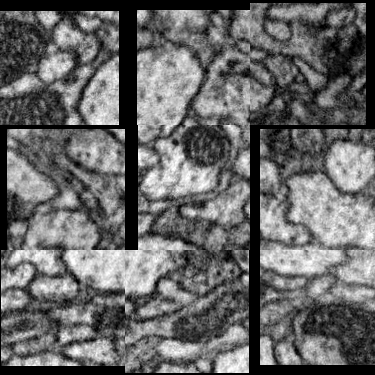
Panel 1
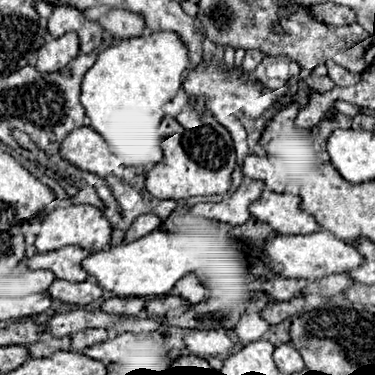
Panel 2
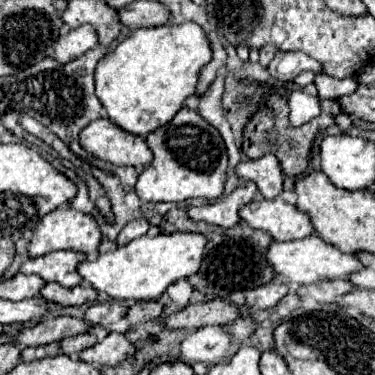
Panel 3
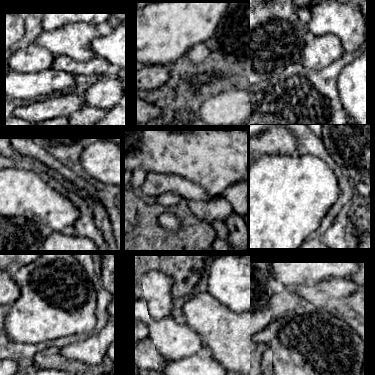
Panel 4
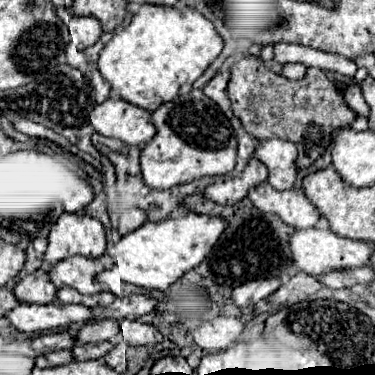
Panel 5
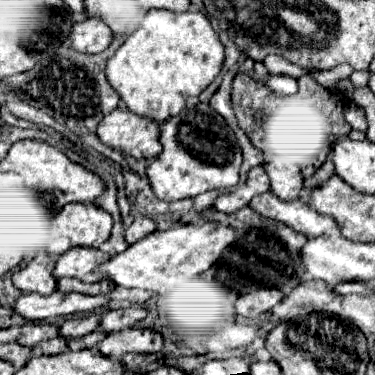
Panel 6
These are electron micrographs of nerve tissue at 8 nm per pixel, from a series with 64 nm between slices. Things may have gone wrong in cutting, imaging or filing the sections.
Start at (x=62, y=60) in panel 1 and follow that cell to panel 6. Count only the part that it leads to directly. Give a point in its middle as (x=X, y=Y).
(x=89, y=36)

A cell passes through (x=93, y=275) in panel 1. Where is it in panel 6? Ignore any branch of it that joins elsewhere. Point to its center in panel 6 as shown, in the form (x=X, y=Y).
(x=167, y=261)

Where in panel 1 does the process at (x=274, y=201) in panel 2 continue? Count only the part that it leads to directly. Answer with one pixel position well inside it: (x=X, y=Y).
(x=268, y=216)

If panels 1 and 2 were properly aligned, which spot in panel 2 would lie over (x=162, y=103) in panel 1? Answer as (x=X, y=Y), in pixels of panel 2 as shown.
(x=140, y=100)

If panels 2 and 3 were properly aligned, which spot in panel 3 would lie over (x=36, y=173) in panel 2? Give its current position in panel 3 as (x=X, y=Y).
(x=49, y=167)

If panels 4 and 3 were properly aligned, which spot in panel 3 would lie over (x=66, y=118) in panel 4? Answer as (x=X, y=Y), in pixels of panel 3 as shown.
(x=60, y=343)

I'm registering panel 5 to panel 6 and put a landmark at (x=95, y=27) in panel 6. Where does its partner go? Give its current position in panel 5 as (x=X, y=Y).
(x=91, y=21)

